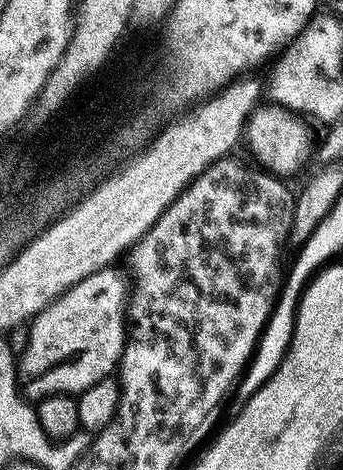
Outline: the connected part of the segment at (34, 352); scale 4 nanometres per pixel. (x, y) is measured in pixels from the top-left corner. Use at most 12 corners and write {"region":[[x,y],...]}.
{"region":[[90,274],[35,315],[17,358],[28,399],[116,373],[125,284]]}

